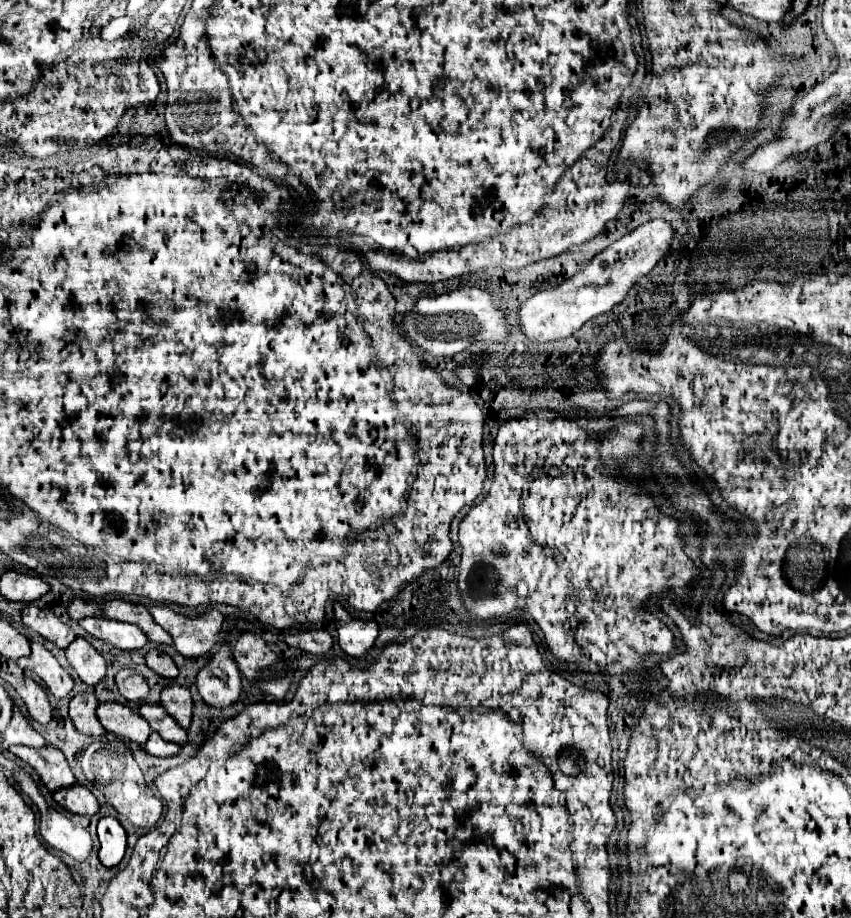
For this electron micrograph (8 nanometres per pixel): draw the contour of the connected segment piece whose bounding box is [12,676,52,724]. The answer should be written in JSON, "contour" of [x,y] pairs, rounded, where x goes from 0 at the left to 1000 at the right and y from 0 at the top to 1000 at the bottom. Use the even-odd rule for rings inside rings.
{"contour":[[[28,736],[19,739],[14,745],[16,745],[19,754],[24,756],[24,760],[28,763],[28,767],[33,769],[33,778],[42,786],[56,789],[61,784],[61,769],[59,769],[59,763],[56,763],[52,749],[45,743],[40,743],[38,739],[28,739]]]}

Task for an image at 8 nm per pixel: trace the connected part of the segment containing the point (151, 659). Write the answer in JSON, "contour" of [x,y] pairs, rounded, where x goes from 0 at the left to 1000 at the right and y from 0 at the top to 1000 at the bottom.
{"contour":[[[183,706],[176,708],[172,712],[172,723],[174,723],[174,728],[179,728],[190,739],[207,739],[209,736],[209,728],[207,728],[204,719],[190,708],[183,708]]]}

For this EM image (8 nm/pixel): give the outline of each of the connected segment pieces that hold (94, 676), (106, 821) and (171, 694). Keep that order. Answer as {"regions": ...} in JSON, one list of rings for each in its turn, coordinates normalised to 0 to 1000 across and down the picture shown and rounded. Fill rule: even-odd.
{"regions":[[[[89,695],[80,706],[78,706],[78,717],[82,725],[89,730],[94,741],[103,747],[113,747],[115,743],[122,741],[125,736],[125,719],[120,717],[113,706],[101,699],[99,695]]],[[[120,889],[115,895],[115,935],[122,943],[136,943],[141,941],[146,928],[148,928],[148,904],[134,889]]],[[[207,745],[195,747],[190,752],[190,769],[214,793],[223,793],[228,765],[226,765],[226,756],[221,749],[207,747]]]]}

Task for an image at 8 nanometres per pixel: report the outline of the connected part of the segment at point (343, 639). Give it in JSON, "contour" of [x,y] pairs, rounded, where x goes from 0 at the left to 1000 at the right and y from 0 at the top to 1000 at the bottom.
{"contour":[[[397,656],[392,658],[392,675],[397,686],[397,702],[409,715],[425,717],[437,708],[447,691],[442,678],[414,673],[411,667],[407,667]]]}

